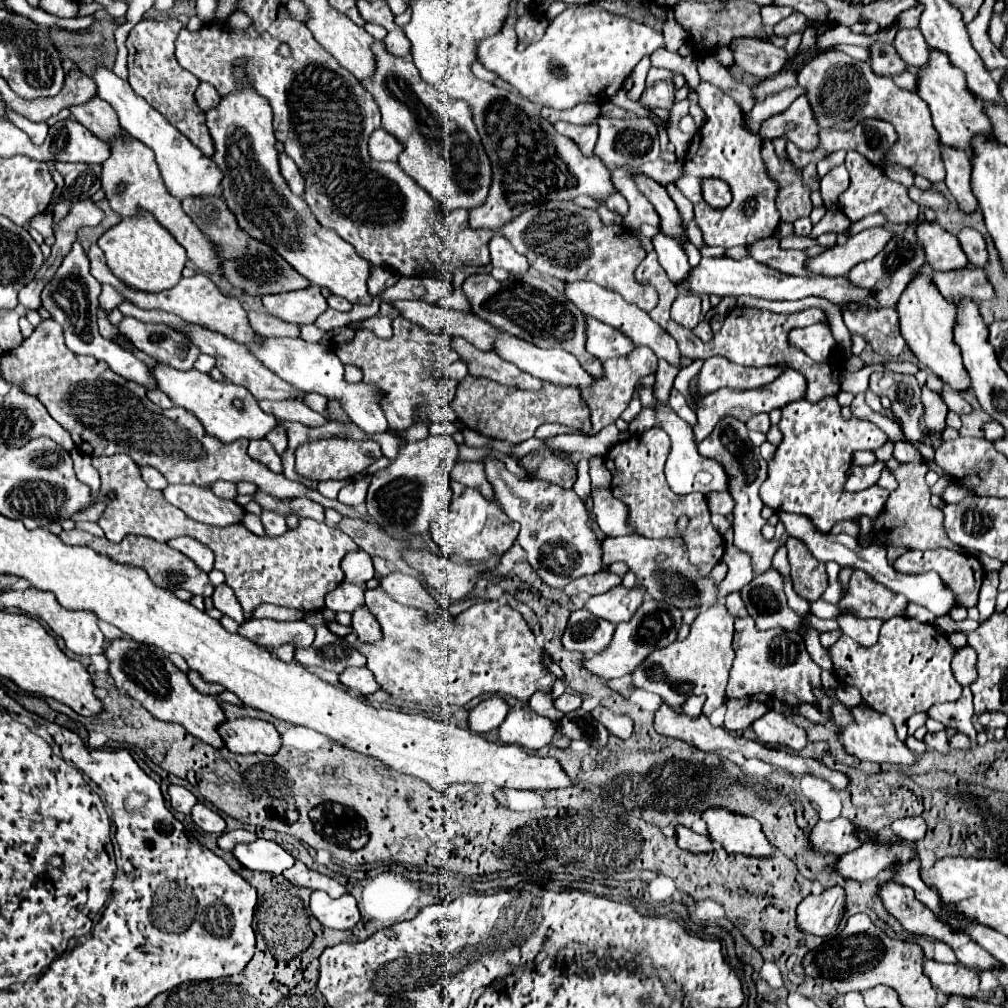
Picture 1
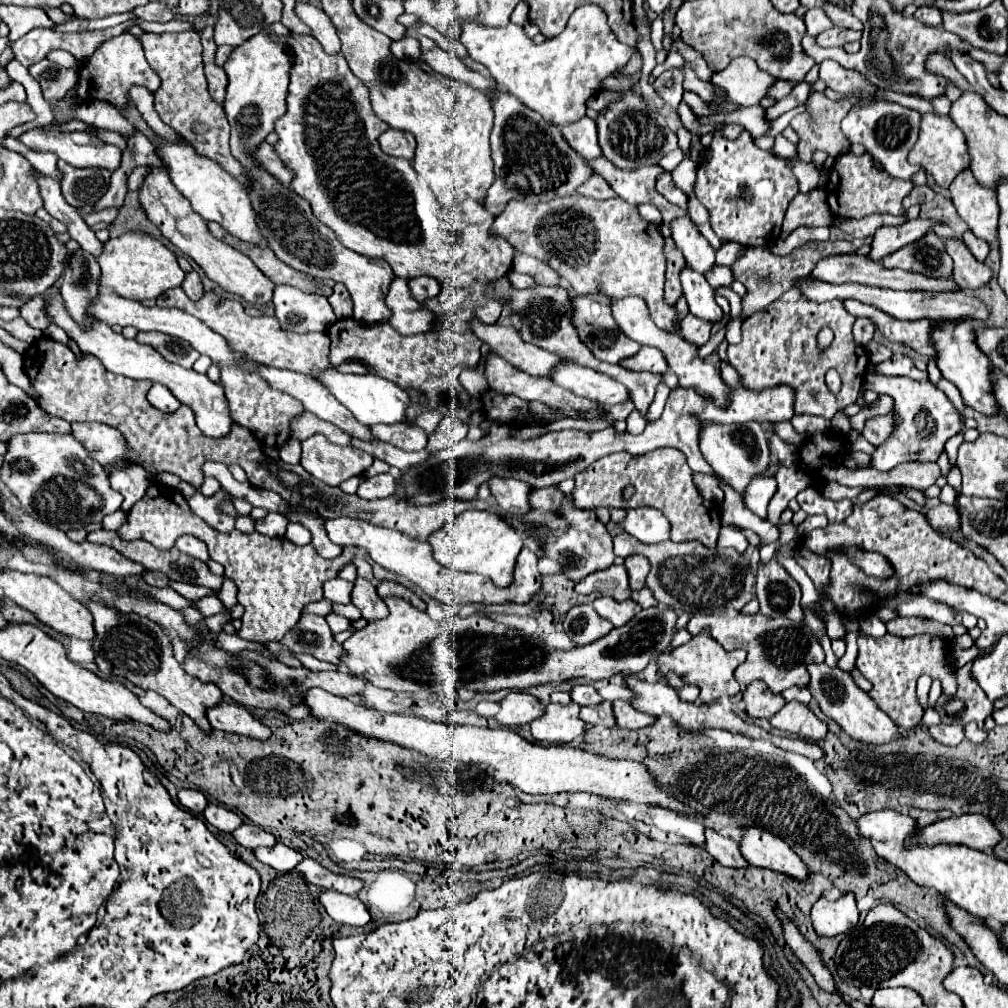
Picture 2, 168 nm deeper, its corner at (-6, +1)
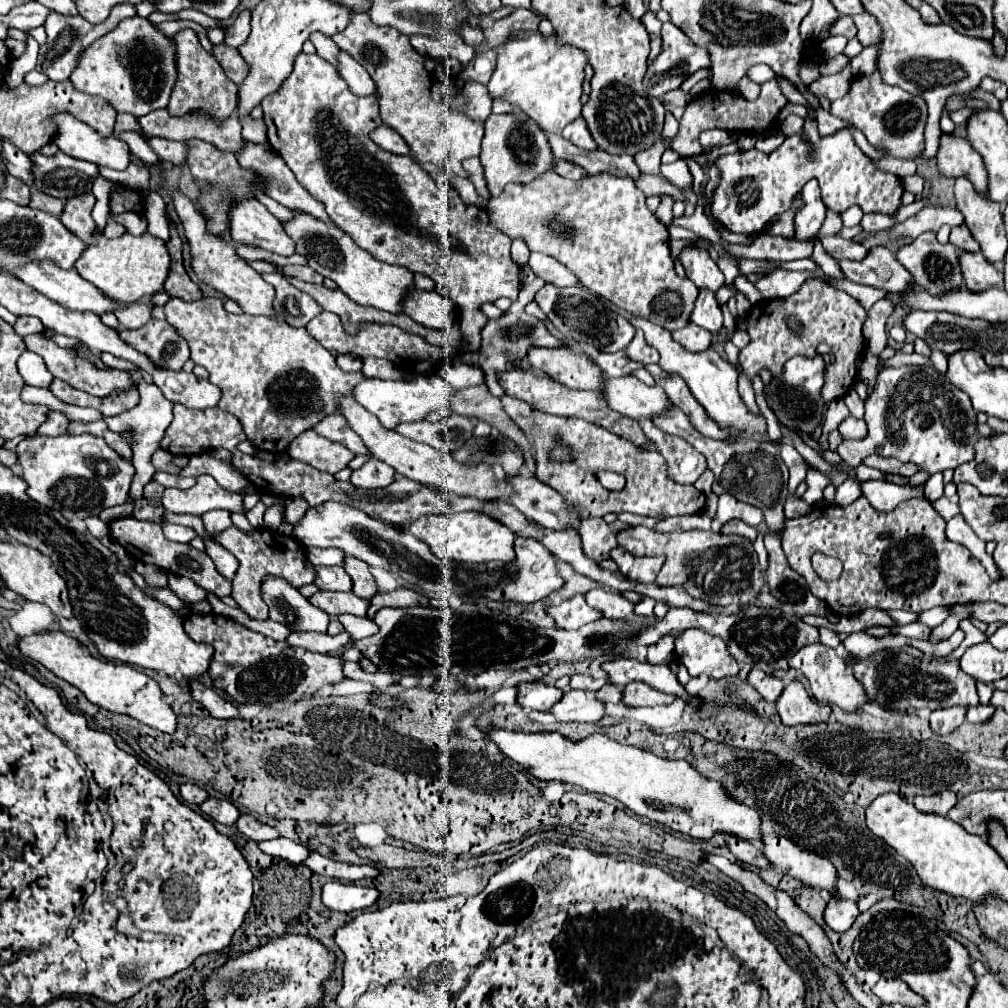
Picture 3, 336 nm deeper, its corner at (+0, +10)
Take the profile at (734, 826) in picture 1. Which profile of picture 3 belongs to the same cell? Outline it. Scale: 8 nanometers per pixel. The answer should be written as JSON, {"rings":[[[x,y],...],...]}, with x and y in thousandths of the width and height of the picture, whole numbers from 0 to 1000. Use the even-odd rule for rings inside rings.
{"rings":[[[770,828],[756,830],[756,844],[770,864],[794,872],[798,878],[829,886],[829,862],[821,852],[812,850],[810,846],[796,844],[780,830]]]}

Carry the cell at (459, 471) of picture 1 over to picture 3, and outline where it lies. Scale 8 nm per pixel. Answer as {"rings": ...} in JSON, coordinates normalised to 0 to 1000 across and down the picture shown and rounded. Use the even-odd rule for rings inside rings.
{"rings":[[[504,473],[506,481],[510,481],[510,493],[506,493],[508,501],[520,509],[524,515],[532,517],[544,525],[560,525],[563,521],[573,525],[573,511],[560,499],[554,489],[534,477],[532,473]]]}

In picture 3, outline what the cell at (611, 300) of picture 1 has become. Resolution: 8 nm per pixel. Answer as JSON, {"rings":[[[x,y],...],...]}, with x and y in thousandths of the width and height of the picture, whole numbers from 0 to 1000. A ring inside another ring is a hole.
{"rings":[[[627,313],[623,318],[631,326],[637,326],[641,330],[641,338],[655,350],[655,360],[653,362],[663,370],[675,372],[681,378],[681,382],[685,384],[687,392],[692,396],[692,400],[700,406],[700,410],[708,418],[712,418],[712,422],[724,424],[726,428],[736,428],[736,432],[728,434],[728,436],[742,438],[742,436],[748,434],[748,430],[760,430],[758,414],[756,412],[746,412],[732,392],[732,372],[730,372],[728,364],[720,356],[716,356],[706,344],[698,346],[696,350],[685,350],[683,346],[677,346],[677,342],[673,342],[673,338],[667,336],[665,328],[649,322],[647,318],[643,318],[639,314],[633,314],[633,313]]]}

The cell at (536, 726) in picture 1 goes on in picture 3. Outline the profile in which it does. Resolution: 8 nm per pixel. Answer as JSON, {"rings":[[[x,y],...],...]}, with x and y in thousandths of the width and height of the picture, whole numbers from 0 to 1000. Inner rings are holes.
{"rings":[[[567,684],[558,689],[554,699],[548,699],[546,707],[560,717],[591,717],[599,711],[599,701],[587,689]]]}

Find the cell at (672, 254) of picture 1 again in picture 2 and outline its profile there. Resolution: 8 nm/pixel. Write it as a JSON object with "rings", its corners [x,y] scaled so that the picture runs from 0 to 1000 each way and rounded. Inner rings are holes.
{"rings":[[[681,264],[681,268],[677,268],[677,272],[675,272],[675,278],[677,278],[679,294],[685,304],[685,312],[694,317],[700,317],[704,321],[714,319],[718,310],[708,300],[708,288],[700,280],[700,276],[696,272],[690,272],[688,268],[683,268],[683,264]]]}

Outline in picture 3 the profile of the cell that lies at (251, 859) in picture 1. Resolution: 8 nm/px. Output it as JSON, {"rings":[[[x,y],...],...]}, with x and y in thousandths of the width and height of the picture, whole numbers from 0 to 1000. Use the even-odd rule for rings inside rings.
{"rings":[[[282,830],[260,834],[260,836],[256,836],[256,840],[266,848],[280,848],[282,854],[288,854],[292,858],[300,856],[306,850],[306,842],[302,838],[292,836],[288,832],[282,832]]]}

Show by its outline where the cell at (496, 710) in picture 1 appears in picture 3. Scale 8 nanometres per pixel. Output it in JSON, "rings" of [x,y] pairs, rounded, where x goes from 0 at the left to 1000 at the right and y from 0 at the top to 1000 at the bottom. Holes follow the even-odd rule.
{"rings":[[[516,678],[512,688],[512,697],[520,703],[544,705],[552,695],[556,695],[558,686],[540,678]]]}

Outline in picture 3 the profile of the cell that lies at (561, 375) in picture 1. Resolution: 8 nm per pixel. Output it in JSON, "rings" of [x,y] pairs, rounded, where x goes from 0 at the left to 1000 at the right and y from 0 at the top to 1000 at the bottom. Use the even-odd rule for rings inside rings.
{"rings":[[[627,372],[619,374],[601,374],[601,382],[597,384],[597,392],[601,394],[601,400],[605,400],[605,406],[623,412],[627,416],[653,412],[659,408],[663,394],[657,384],[649,382],[643,384],[637,378],[633,378]]]}

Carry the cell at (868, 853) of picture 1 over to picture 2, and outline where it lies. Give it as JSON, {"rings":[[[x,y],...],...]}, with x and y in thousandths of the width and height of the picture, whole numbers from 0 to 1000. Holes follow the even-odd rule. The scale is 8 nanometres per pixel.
{"rings":[[[956,808],[944,810],[940,813],[931,813],[909,827],[905,835],[944,835],[944,837],[960,837],[966,843],[984,845],[984,841],[994,833],[992,823],[986,815],[976,808]]]}

